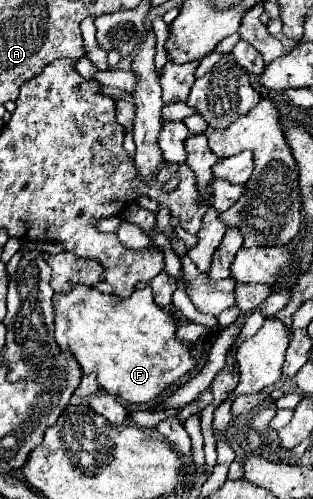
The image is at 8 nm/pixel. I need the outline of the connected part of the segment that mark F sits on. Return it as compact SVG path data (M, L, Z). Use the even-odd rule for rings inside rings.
M79 286L69 294L55 294L55 340L59 348L69 348L81 364L83 374L97 374L101 388L129 404L147 404L161 392L171 388L179 378L197 368L197 358L191 354L191 344L177 338L179 322L171 312L153 304L151 288L133 292L127 300L115 302L113 296L101 294L87 286Z

